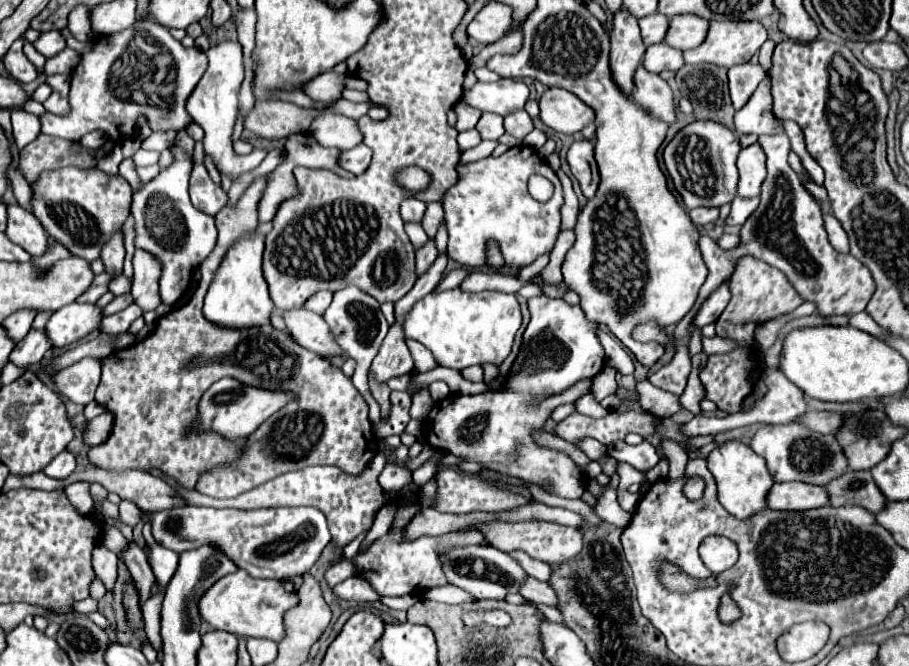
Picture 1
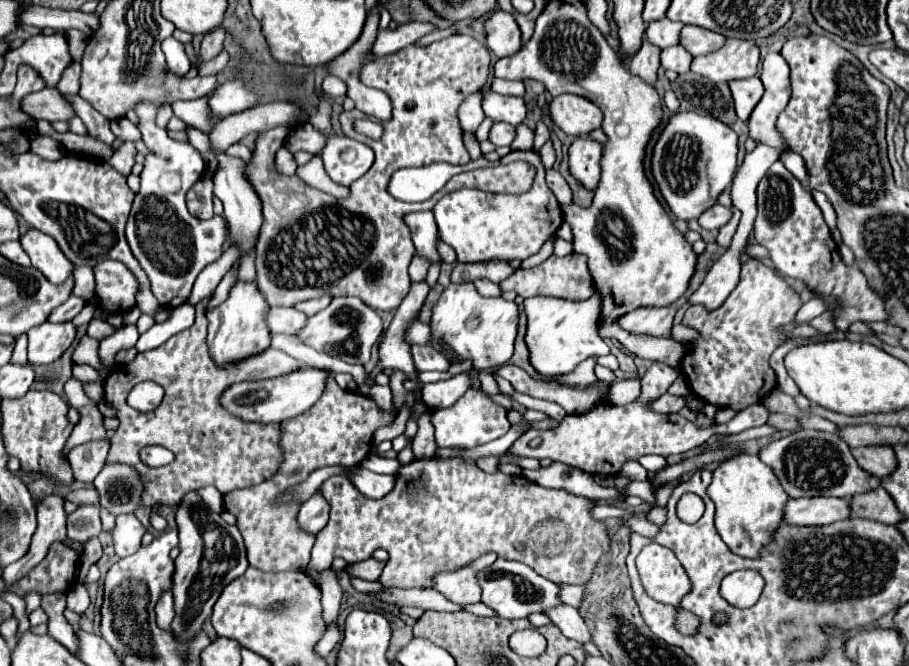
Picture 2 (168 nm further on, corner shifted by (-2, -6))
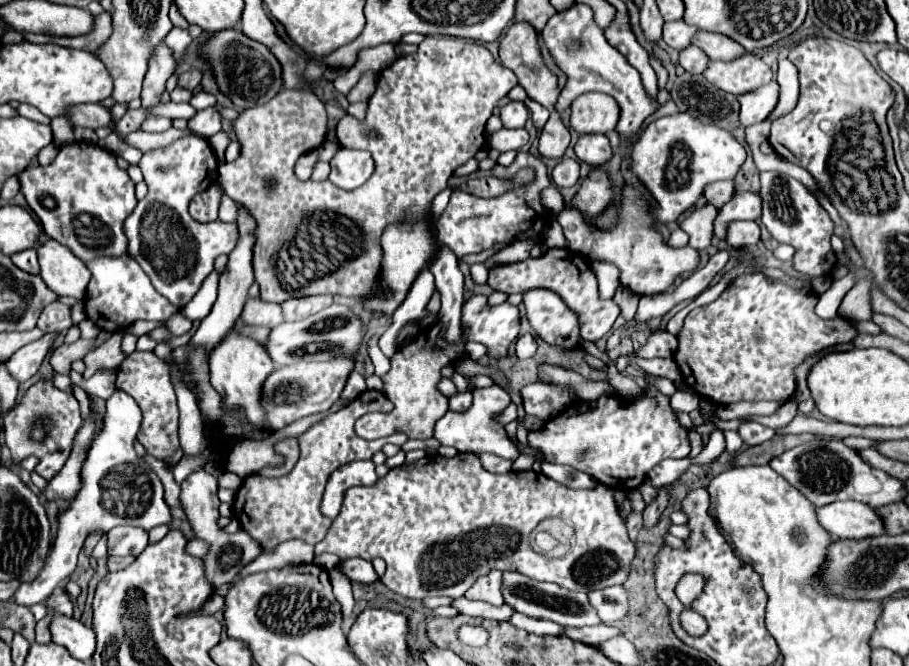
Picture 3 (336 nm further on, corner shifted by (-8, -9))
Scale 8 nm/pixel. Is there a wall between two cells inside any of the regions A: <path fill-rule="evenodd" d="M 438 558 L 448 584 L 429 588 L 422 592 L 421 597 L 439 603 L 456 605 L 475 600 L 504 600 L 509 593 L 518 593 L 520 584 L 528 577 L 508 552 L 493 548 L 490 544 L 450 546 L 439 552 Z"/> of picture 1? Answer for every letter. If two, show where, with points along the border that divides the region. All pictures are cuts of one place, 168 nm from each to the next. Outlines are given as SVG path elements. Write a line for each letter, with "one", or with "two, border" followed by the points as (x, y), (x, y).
A: two, border (448, 584), (453, 584), (466, 590), (475, 599)

